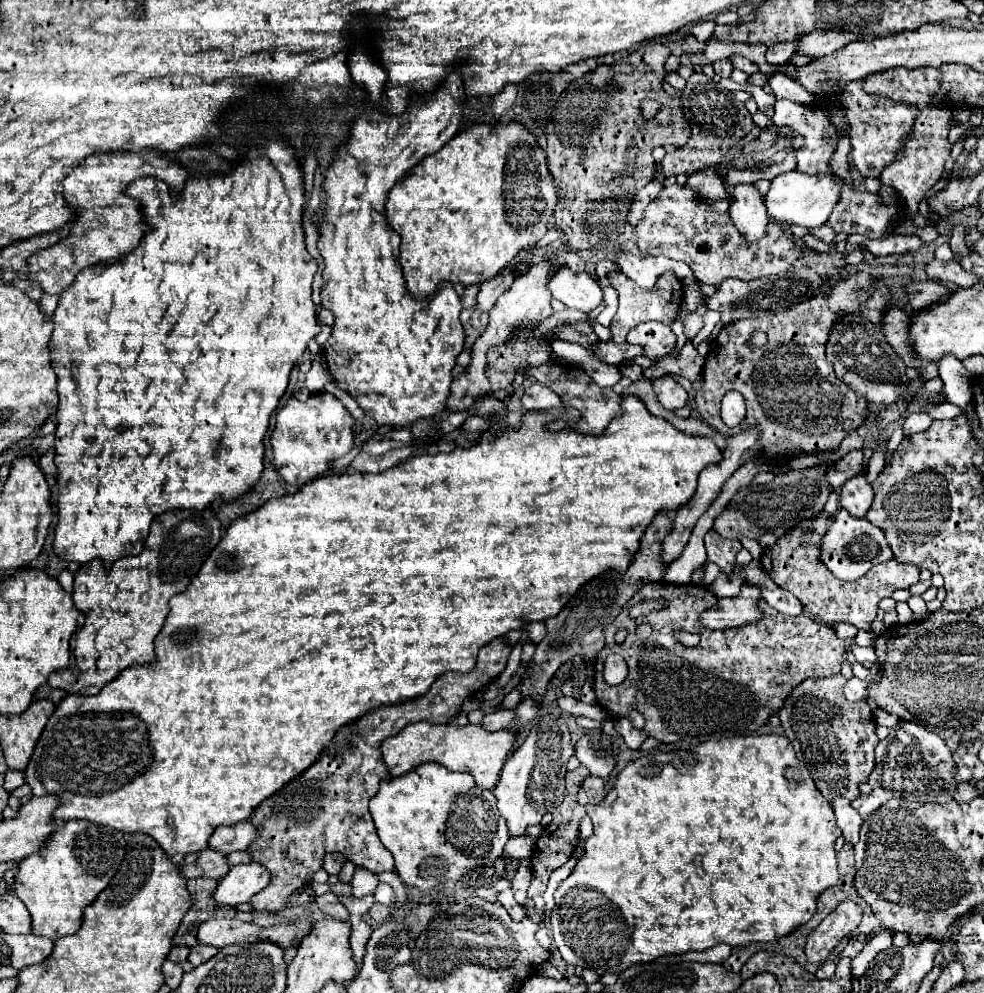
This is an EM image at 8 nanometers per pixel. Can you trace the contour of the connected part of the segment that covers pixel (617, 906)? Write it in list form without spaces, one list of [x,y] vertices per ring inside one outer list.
[[[756,734],[756,736],[736,736],[720,740],[703,740],[692,746],[692,750],[657,753],[655,760],[640,756],[626,764],[618,774],[614,786],[600,804],[588,804],[586,812],[592,818],[594,832],[586,838],[584,856],[574,866],[572,874],[558,886],[554,900],[556,906],[550,912],[552,938],[566,964],[578,968],[592,968],[600,976],[608,972],[622,972],[638,962],[652,962],[664,954],[684,954],[688,950],[708,950],[720,942],[732,946],[744,946],[748,942],[774,942],[776,938],[792,932],[796,926],[806,924],[816,912],[816,898],[826,888],[836,886],[836,852],[834,840],[842,834],[836,826],[834,812],[828,800],[816,788],[808,768],[796,758],[792,744],[780,734]]]

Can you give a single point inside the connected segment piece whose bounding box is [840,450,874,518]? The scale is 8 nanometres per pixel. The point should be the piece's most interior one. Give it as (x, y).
(856, 495)

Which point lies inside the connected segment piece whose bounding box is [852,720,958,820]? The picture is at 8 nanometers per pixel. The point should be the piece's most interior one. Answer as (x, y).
(913, 763)

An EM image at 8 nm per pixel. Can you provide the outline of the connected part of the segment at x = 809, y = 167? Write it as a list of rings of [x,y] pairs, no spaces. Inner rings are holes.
[[[788,99],[776,101],[776,125],[790,126],[794,128],[802,138],[804,144],[800,146],[800,150],[796,152],[796,170],[804,172],[804,174],[820,174],[820,172],[828,172],[832,174],[830,168],[830,160],[836,152],[836,144],[838,144],[838,132],[832,126],[832,122],[828,120],[828,116],[816,108],[816,106],[802,106],[796,102],[790,102]]]

